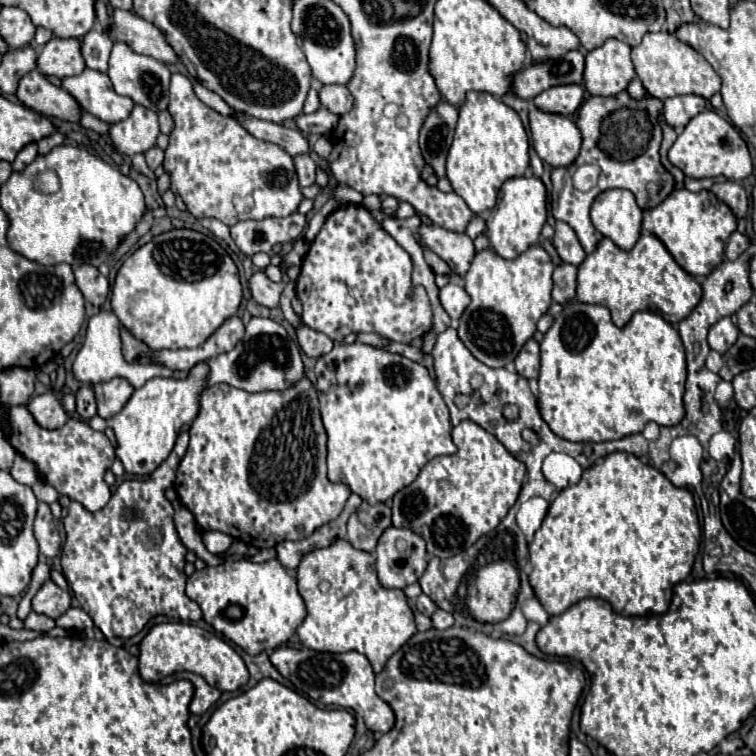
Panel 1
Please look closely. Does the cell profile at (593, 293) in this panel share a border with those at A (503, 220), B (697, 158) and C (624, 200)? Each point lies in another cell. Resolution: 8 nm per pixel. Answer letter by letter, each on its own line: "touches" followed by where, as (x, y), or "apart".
A: apart
B: apart
C: touches (619, 246)

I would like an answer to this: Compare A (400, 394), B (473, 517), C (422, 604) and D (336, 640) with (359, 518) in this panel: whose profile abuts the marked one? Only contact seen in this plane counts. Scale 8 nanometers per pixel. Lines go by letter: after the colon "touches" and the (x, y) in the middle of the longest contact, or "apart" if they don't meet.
A: touches (375, 504)
B: touches (390, 514)
C: apart
D: touches (357, 548)

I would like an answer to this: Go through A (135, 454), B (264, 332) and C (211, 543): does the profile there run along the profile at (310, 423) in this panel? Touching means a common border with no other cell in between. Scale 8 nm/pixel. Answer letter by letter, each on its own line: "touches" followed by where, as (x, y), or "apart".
A: touches (197, 409)
B: touches (255, 392)
C: touches (221, 532)

